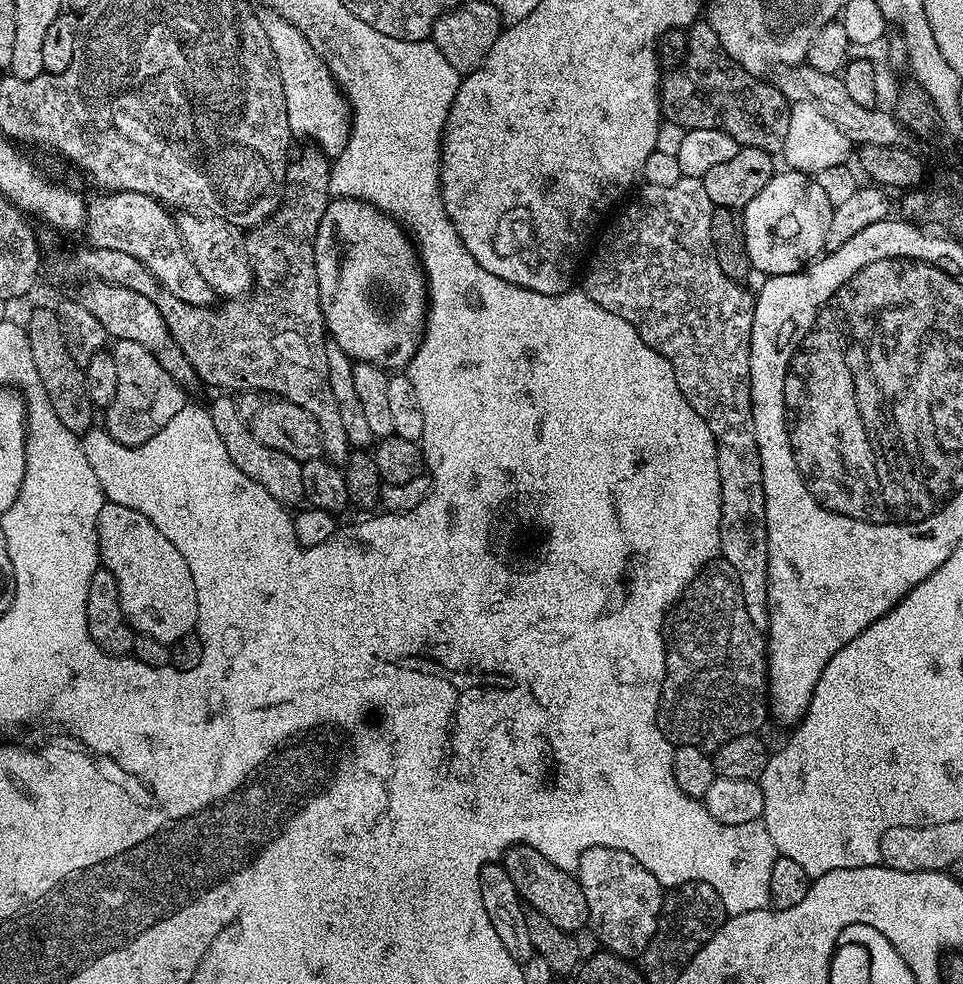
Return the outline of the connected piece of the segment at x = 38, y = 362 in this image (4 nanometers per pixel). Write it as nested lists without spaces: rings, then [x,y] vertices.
[[[50,306],[34,309],[28,318],[28,324],[26,323],[25,332],[30,342],[30,354],[33,355],[38,378],[41,379],[46,395],[50,398],[50,406],[54,406],[54,414],[62,418],[62,423],[71,432],[77,434],[87,432],[94,424],[92,420],[94,405],[85,392],[84,371],[66,346],[65,336],[62,334],[55,309]]]

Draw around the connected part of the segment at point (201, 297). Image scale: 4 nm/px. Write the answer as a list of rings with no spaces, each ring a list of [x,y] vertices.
[[[104,192],[96,194],[86,204],[86,219],[82,229],[88,235],[87,243],[102,250],[122,250],[132,254],[146,266],[163,291],[174,298],[182,298],[190,308],[209,307],[217,299],[216,292],[206,286],[206,278],[198,274],[190,254],[186,250],[180,227],[173,213],[159,200],[137,192]]]

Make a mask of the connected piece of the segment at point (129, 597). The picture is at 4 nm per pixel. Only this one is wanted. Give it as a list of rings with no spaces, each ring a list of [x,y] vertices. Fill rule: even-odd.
[[[109,502],[101,507],[98,514],[96,534],[103,567],[108,568],[110,574],[114,574],[114,582],[118,582],[120,605],[133,629],[141,636],[149,636],[169,646],[178,638],[189,635],[196,627],[198,598],[190,566],[186,566],[186,558],[178,554],[178,550],[170,543],[170,538],[166,538],[166,534],[162,534],[158,527],[150,522],[150,518],[146,518],[138,510]]]

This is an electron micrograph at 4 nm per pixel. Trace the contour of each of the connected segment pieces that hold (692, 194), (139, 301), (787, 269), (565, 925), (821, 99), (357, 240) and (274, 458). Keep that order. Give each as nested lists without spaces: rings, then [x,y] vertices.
[[[681,176],[678,182],[674,182],[674,186],[647,186],[643,191],[637,191],[636,201],[633,204],[625,203],[615,213],[616,221],[599,233],[586,260],[588,273],[584,276],[582,291],[598,302],[602,310],[610,310],[610,314],[626,318],[640,331],[646,346],[658,350],[658,354],[670,362],[686,402],[690,402],[706,426],[710,426],[716,439],[716,479],[719,491],[724,494],[736,492],[736,512],[728,502],[720,506],[719,554],[730,564],[742,586],[742,598],[746,602],[750,622],[754,622],[760,632],[767,633],[766,502],[760,451],[752,421],[750,382],[750,334],[756,309],[754,296],[737,281],[726,278],[726,274],[722,274],[722,266],[718,266],[710,238],[710,218],[714,206],[706,195],[703,179]]]
[[[88,282],[84,288],[84,293],[78,296],[80,304],[102,322],[102,326],[108,331],[109,337],[116,340],[129,340],[138,342],[138,346],[146,346],[158,358],[162,370],[174,378],[174,382],[185,390],[201,387],[202,381],[197,376],[194,366],[182,354],[178,342],[168,333],[166,322],[156,306],[154,306],[151,297],[144,295],[143,292],[126,290],[117,284],[105,284],[103,282]]]
[[[777,171],[754,194],[754,198],[742,210],[746,254],[753,269],[764,272],[765,277],[794,274],[807,269],[813,260],[824,252],[826,230],[830,230],[830,218],[834,200],[819,184],[819,179],[806,172]]]
[[[515,844],[508,849],[502,857],[502,863],[506,874],[510,874],[510,882],[514,882],[521,901],[528,908],[538,910],[538,914],[550,918],[554,926],[573,934],[579,933],[579,928],[589,927],[586,894],[573,873],[554,866],[528,844]]]
[[[805,62],[785,67],[777,76],[780,77],[775,77],[774,83],[784,97],[790,102],[810,102],[818,106],[822,114],[826,114],[826,118],[830,118],[830,122],[834,122],[834,126],[838,126],[838,130],[842,130],[842,134],[846,134],[853,145],[897,146],[903,141],[900,139],[906,136],[905,129],[901,128],[891,111],[880,112],[879,107],[867,108],[852,101],[839,75],[822,74],[822,70],[814,70]]]
[[[336,198],[328,205],[322,214],[322,222],[318,222],[318,234],[314,242],[314,266],[316,267],[316,282],[320,295],[320,310],[324,315],[324,327],[331,343],[337,344],[353,361],[361,364],[376,364],[385,370],[400,370],[414,358],[424,334],[426,319],[426,284],[422,279],[422,261],[414,247],[413,241],[406,235],[405,229],[393,220],[387,212],[380,211],[366,200],[351,198]]]
[[[220,394],[213,404],[210,404],[208,413],[210,418],[214,418],[214,430],[218,438],[222,438],[222,443],[226,445],[226,454],[230,454],[230,462],[246,474],[262,490],[274,494],[274,498],[282,505],[293,506],[299,505],[304,500],[304,487],[302,486],[302,463],[299,460],[290,458],[290,454],[282,454],[282,450],[270,450],[250,434],[246,422],[242,418],[237,401],[232,401],[233,397],[228,394]]]

